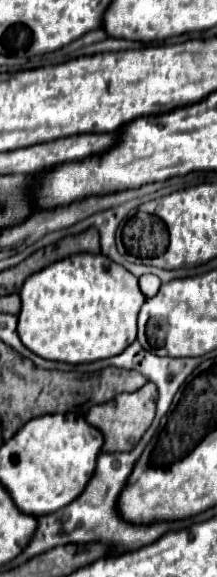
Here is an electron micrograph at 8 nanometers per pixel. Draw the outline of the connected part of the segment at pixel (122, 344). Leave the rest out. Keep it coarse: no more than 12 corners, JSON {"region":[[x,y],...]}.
{"region":[[104,255],[30,275],[20,341],[90,363],[136,339],[146,297]]}

